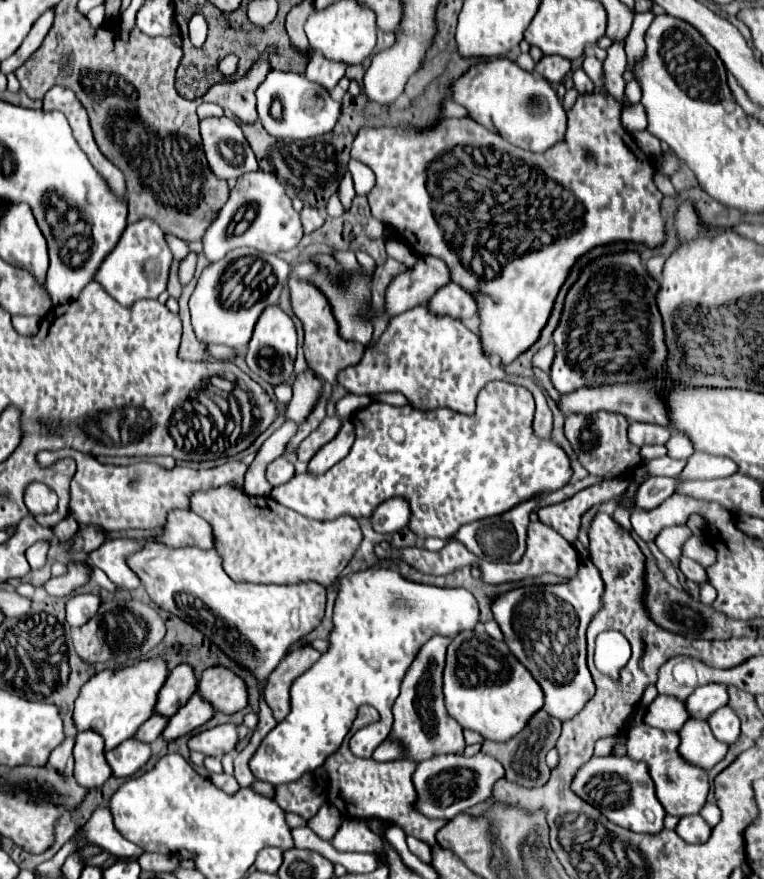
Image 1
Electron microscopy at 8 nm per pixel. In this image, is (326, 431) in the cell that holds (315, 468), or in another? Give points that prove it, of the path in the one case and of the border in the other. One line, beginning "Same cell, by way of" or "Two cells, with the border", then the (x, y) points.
Two cells, with the border (308, 463), (338, 434), (338, 430), (342, 426), (342, 419)

